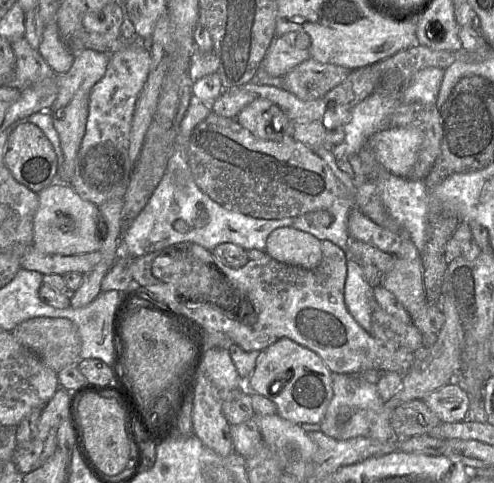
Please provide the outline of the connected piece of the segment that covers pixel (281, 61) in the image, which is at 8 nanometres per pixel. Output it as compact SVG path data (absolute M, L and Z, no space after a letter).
M296 33L275 36L270 44L261 67L272 77L284 77L300 63L310 58L308 48L299 49L290 44L290 38Z

